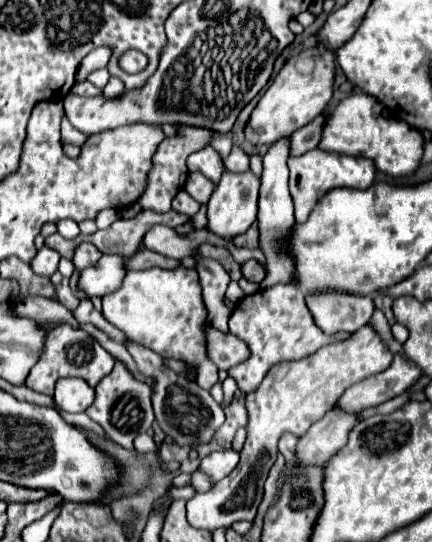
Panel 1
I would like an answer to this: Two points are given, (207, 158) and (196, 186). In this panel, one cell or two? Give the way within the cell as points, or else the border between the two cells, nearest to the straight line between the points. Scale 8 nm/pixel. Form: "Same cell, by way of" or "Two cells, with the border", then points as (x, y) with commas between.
Two cells, with the border (188, 173), (201, 173), (203, 174), (203, 176), (209, 178), (209, 180), (212, 180), (216, 185)

